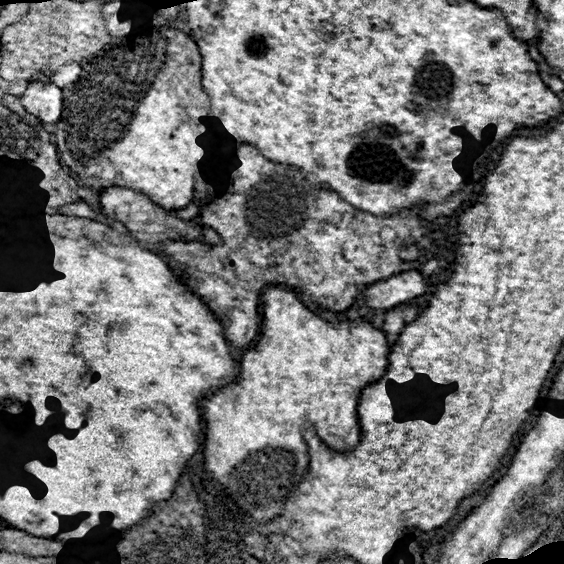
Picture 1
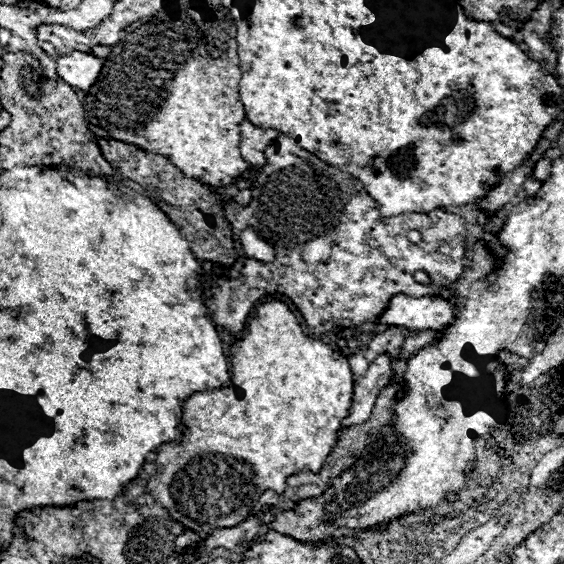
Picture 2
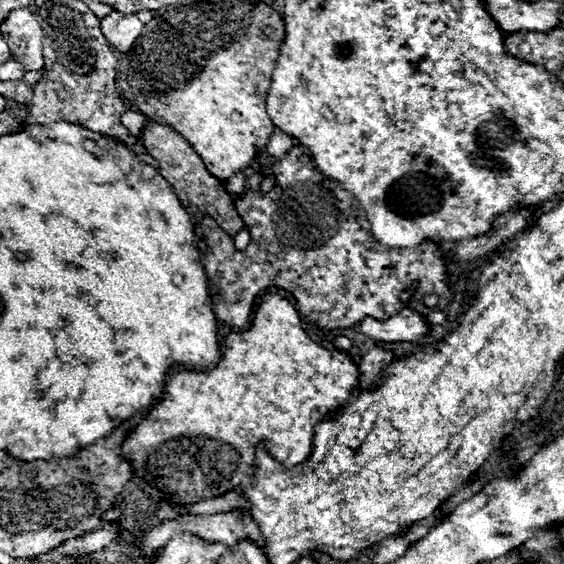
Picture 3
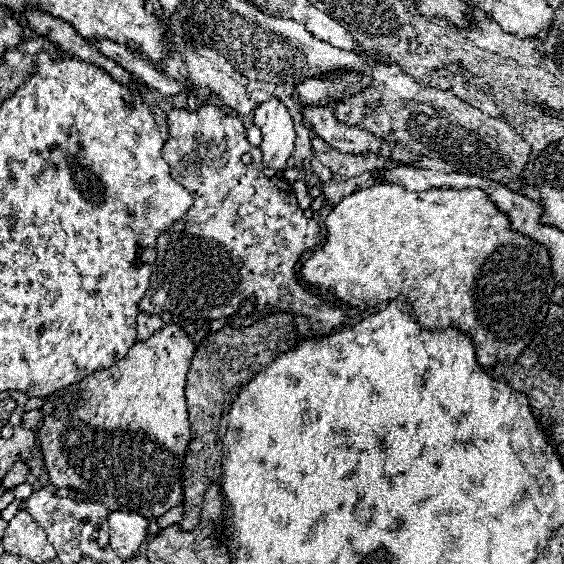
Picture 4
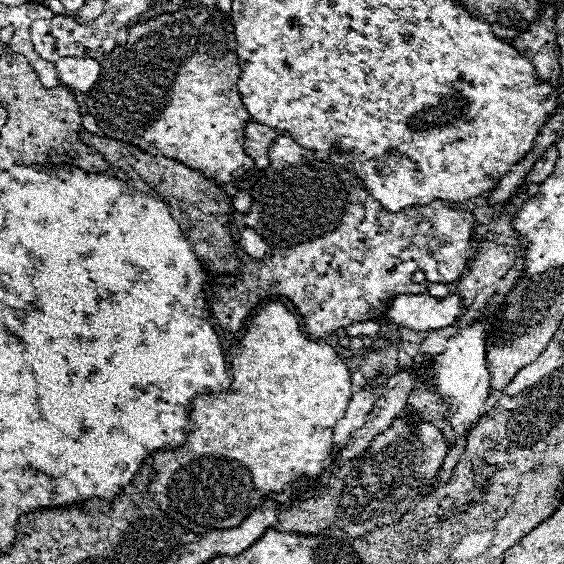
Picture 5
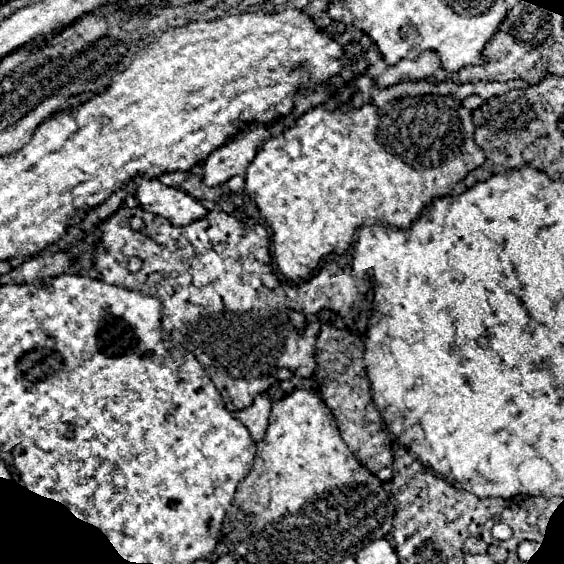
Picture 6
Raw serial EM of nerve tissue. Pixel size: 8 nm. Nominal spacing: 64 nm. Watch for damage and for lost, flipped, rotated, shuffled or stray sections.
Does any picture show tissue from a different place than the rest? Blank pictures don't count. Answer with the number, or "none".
none

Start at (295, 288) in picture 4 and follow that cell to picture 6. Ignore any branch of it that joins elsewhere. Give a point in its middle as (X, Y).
(213, 276)

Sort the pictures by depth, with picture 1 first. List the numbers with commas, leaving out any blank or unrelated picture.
1, 3, 6, 2, 5, 4

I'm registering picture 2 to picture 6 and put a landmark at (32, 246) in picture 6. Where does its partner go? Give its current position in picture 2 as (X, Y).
(516, 213)

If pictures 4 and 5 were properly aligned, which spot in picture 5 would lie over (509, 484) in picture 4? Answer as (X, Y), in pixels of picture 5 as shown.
(37, 451)

